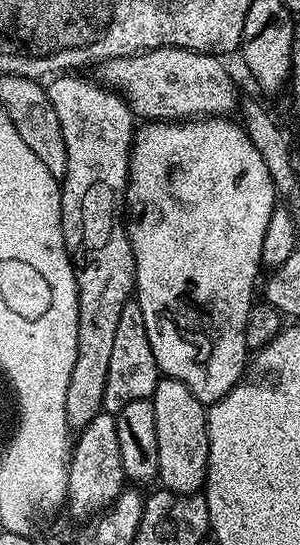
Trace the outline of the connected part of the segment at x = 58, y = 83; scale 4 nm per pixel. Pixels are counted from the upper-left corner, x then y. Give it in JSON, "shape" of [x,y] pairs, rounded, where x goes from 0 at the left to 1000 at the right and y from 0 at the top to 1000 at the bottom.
{"shape":[[[207,134],[170,143],[153,169],[173,185],[173,200],[187,200],[187,215],[200,215],[213,266],[227,273],[227,310],[220,323],[200,330],[207,426],[260,525],[260,640],[253,670],[240,673],[240,699],[227,703],[220,763],[237,785],[270,787],[293,780],[293,772],[307,772],[307,765],[343,760],[360,662],[373,657],[387,604],[400,596],[413,560],[437,554],[453,534],[453,479],[433,448],[427,409],[413,400],[420,339],[433,332],[433,272],[447,268],[453,213],[390,167],[337,150],[297,152],[293,147],[257,145],[253,139],[247,134]]]}

